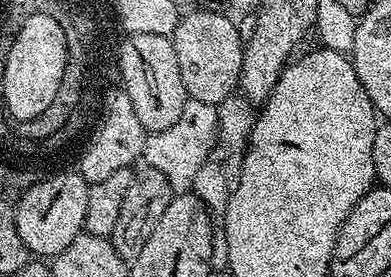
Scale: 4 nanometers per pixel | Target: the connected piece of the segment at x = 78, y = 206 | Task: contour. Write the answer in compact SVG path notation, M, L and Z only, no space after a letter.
M70 173L60 176L60 180L40 184L40 188L31 188L32 192L25 196L24 204L16 206L18 237L22 238L33 257L51 258L62 254L62 250L66 250L66 246L70 246L70 242L84 231L88 186Z

